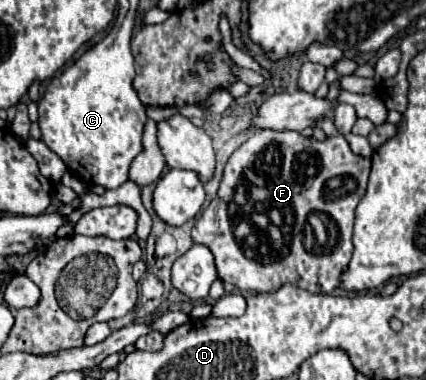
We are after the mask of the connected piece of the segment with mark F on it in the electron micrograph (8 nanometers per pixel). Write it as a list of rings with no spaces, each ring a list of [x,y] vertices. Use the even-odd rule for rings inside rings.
[[[257,129],[227,161],[223,181],[219,187],[217,199],[203,211],[193,227],[193,241],[207,245],[217,263],[219,279],[235,285],[241,291],[255,293],[273,293],[281,285],[291,283],[299,289],[311,293],[329,293],[339,287],[339,275],[347,267],[353,253],[353,219],[355,207],[363,199],[367,181],[371,171],[371,159],[357,155],[351,151],[347,139],[343,135],[327,137],[325,141],[317,141],[313,137],[303,137],[297,131],[273,131],[273,129]],[[265,149],[277,149],[275,155]],[[319,215],[319,241],[311,233],[309,217]],[[239,221],[247,221],[255,227],[253,235],[237,235]]]

